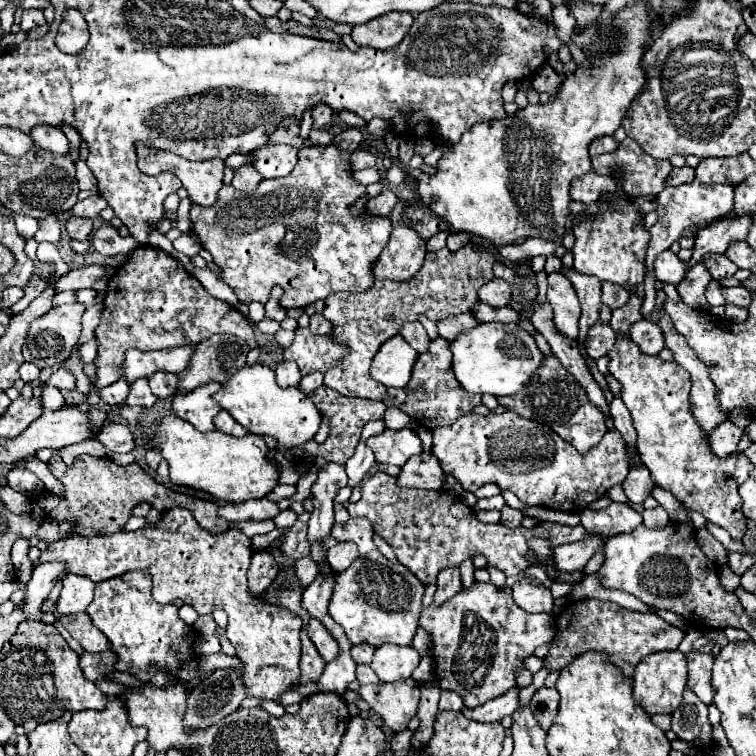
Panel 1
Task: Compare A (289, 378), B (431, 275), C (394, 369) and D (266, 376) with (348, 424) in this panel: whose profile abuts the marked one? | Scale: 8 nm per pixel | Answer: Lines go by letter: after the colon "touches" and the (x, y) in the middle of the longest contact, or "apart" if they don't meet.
A: apart
B: touches (350, 396)
C: apart
D: touches (314, 404)

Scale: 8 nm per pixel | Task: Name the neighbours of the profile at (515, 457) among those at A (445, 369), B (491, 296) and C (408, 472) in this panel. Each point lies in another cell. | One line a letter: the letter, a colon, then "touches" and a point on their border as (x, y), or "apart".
A: touches (452, 423)
B: apart
C: touches (439, 463)

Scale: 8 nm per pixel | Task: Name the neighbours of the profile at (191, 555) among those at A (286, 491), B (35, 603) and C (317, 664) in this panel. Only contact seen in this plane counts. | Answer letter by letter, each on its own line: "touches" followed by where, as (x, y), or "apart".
A: apart
B: touches (57, 560)
C: touches (300, 654)

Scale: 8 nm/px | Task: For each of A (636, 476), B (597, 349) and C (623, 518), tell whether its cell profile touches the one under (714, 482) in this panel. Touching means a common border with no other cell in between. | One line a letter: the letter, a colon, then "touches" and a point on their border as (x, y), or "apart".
A: touches (645, 466)
B: touches (613, 344)
C: apart

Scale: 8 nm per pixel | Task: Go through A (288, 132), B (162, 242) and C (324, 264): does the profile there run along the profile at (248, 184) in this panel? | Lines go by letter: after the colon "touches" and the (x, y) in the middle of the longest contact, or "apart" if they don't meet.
A: apart
B: apart
C: touches (244, 191)

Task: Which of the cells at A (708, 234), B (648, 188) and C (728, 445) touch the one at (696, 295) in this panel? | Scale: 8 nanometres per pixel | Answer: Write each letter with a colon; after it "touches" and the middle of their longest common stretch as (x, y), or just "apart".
A: touches (693, 266)
B: apart
C: apart

